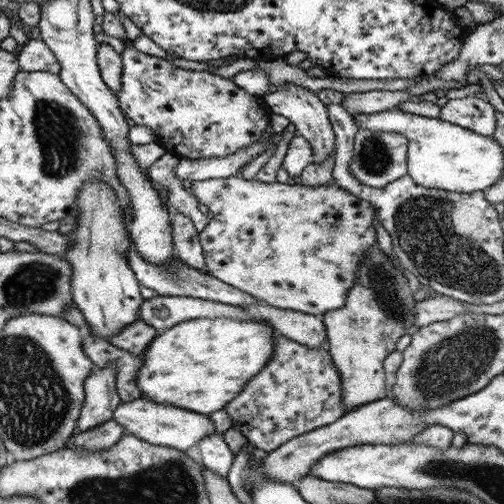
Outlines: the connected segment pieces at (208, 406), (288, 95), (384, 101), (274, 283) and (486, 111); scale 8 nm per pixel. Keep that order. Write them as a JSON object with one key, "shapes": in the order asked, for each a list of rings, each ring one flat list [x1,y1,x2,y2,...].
{"shapes":[[[227,317,192,318,171,326,158,333,147,349,141,354,141,368,135,374,135,385,143,393,143,398,155,403,170,404,202,415,217,412,233,400,243,386,267,364,272,356,273,328,265,323]],[[285,83,283,87,274,92,267,92,263,96,263,102,273,114,285,116,293,126,295,133,303,137,311,147,311,163,319,163,329,154,335,154,335,136,331,128,326,106,317,99,316,92,302,86]],[[369,90,367,92,344,93,341,108,345,108,351,115,369,114,396,108,401,102,413,100,405,90]],[[231,175,221,178,210,178,209,180,193,181,190,184,190,196,193,196,197,203,205,205,213,218,207,222,207,225,198,233,198,242,204,258,204,266,208,275,213,276,217,281,223,282,241,292,253,296,259,302,265,302,265,305,274,306,280,309,297,310,305,314,321,316,324,312,341,308,344,305,347,290,355,283,356,273,362,264,365,252,371,251,376,246,376,219,375,209,367,200,361,200,353,196,348,190,333,185,331,182,325,185,304,186,293,182,272,183,257,182,254,178,245,180,241,176]],[[479,96,449,99,440,107,437,118,483,136,491,136,494,133,494,108]]]}

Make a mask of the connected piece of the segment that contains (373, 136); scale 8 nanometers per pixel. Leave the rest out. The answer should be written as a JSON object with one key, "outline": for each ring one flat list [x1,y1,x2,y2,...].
{"outline":[[357,129,354,134,349,171,359,183,369,187,384,187,387,183,405,175,407,140,399,133]]}

